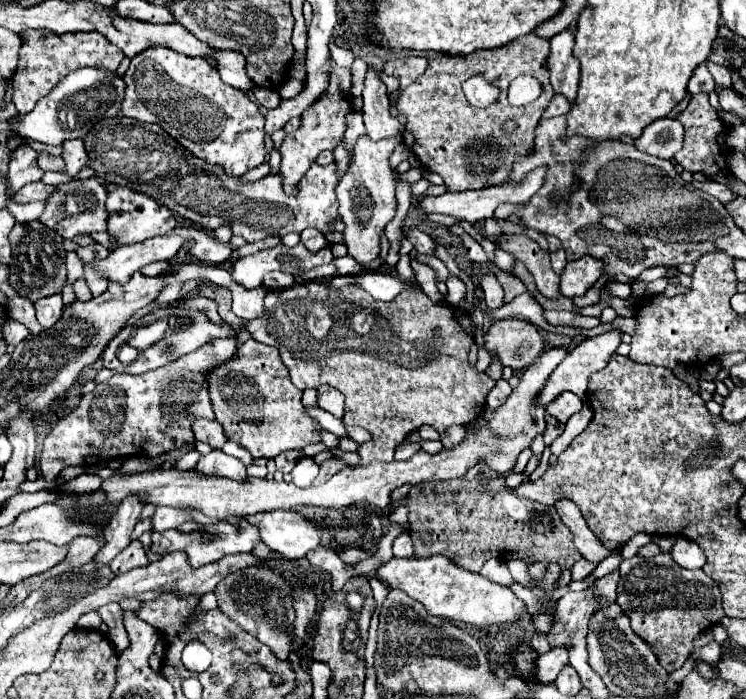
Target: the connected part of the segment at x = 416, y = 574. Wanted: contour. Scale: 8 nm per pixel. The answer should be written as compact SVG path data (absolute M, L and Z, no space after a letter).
M429 556L429 558L391 558L383 562L375 576L385 582L389 588L401 588L411 598L419 600L429 614L457 620L471 626L499 626L499 624L513 624L523 618L527 606L519 600L507 586L495 584L483 578L477 572L465 570L443 556Z

